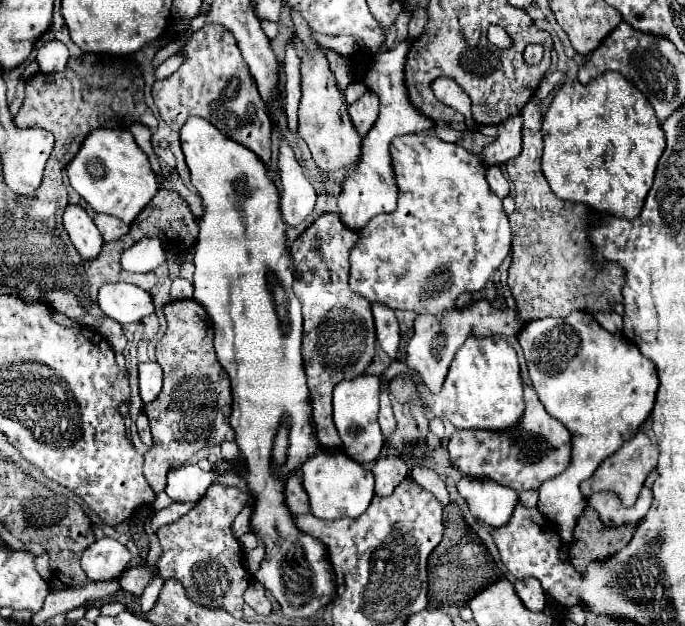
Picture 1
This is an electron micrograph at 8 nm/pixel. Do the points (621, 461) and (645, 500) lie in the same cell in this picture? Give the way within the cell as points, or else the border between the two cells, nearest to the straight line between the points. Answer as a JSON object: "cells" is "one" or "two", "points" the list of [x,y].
{"cells":"two","points":[[588,500],[595,493],[610,490],[618,493],[618,498],[620,498],[623,505],[632,507],[637,502],[642,486],[644,486]]}

